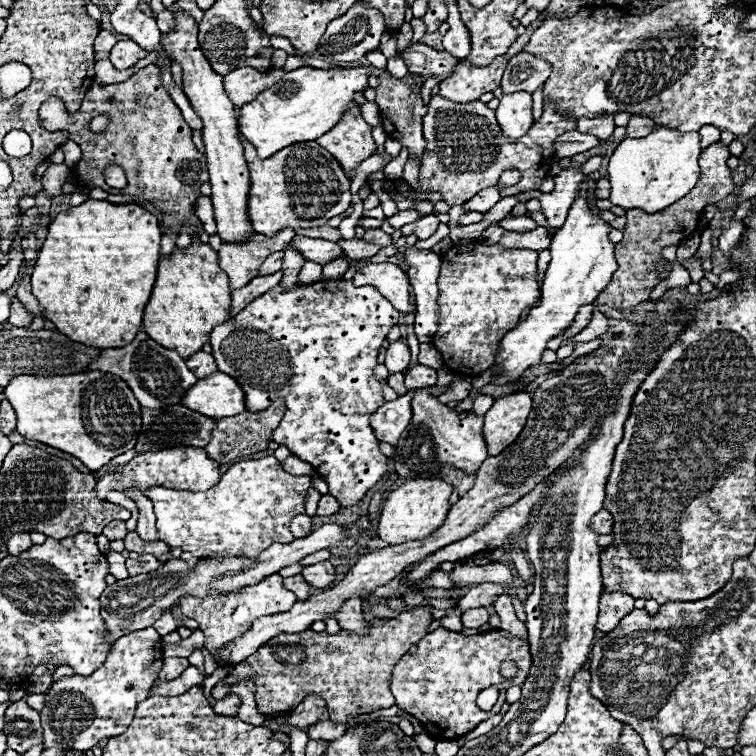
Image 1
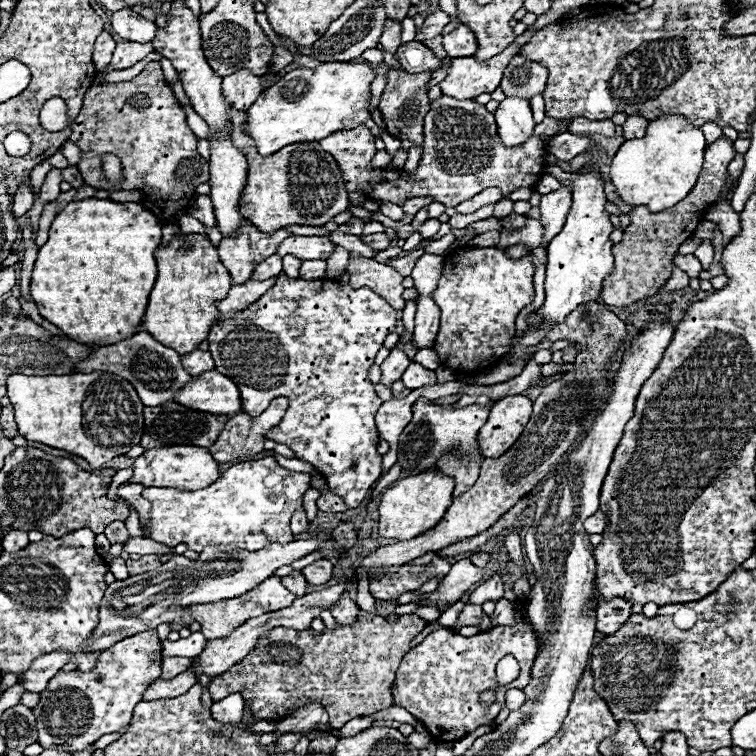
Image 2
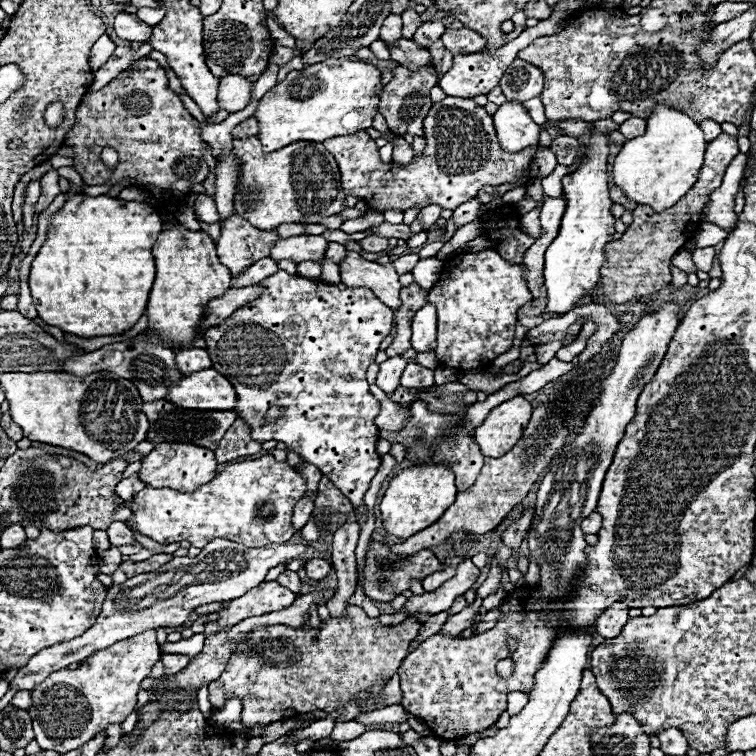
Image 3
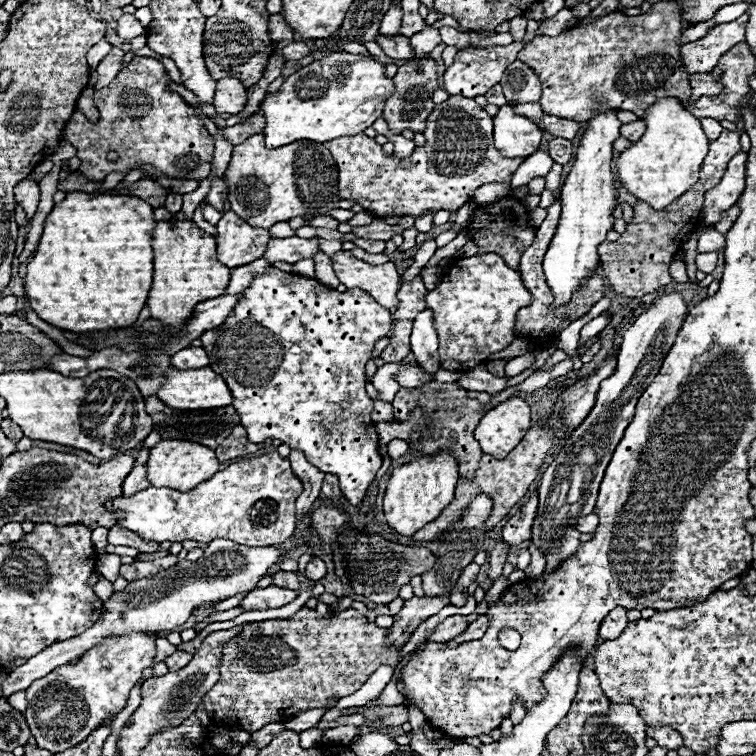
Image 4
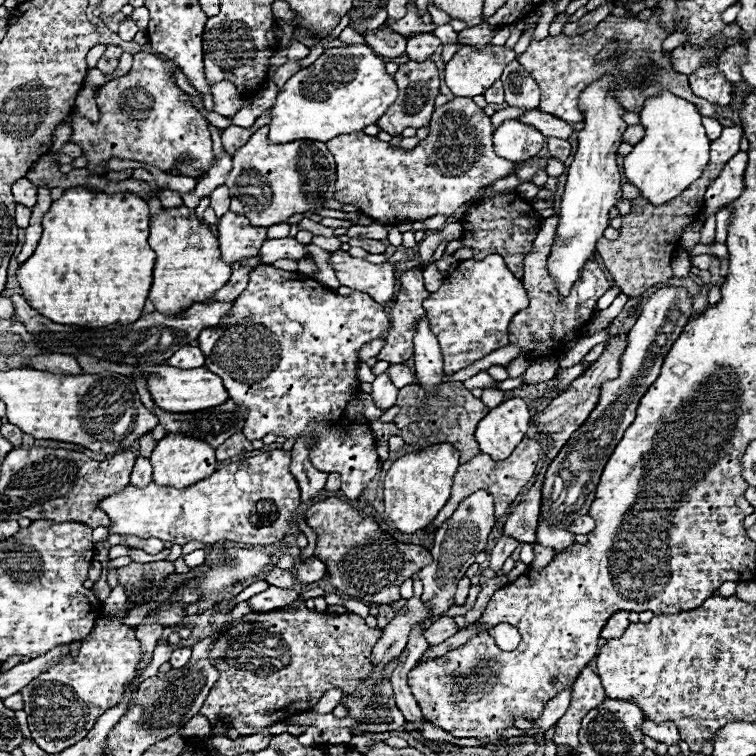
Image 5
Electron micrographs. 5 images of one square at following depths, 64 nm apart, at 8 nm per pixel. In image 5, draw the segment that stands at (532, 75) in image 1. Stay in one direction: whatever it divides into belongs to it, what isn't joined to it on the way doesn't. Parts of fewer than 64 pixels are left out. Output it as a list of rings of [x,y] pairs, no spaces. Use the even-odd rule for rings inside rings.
[[[516,60],[506,64],[504,74],[502,74],[502,82],[504,82],[504,92],[506,92],[506,104],[508,106],[526,108],[526,110],[538,108],[540,88]]]

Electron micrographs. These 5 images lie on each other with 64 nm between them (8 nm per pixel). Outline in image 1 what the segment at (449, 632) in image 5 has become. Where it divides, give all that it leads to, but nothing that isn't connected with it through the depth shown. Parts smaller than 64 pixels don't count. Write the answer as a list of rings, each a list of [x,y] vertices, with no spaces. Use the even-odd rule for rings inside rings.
[[[472,608],[462,614],[462,624],[466,628],[480,628],[484,622],[488,622],[488,618],[490,618],[490,614],[486,608]]]

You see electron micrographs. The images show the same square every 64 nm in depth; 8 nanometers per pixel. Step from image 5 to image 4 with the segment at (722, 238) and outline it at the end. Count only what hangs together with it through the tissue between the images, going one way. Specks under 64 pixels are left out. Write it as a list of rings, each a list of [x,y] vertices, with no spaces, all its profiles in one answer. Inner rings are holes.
[[[737,204],[732,206],[730,210],[727,210],[721,220],[716,223],[715,228],[722,234],[726,234],[728,230],[732,227],[733,222],[740,214],[740,208]]]

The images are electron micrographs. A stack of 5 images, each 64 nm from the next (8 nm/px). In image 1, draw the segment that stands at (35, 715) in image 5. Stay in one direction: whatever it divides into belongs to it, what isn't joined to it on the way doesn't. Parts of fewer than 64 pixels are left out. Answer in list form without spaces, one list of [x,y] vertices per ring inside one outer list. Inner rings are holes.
[[[150,626],[118,638],[106,656],[106,662],[92,676],[72,674],[52,682],[44,698],[44,708],[40,710],[44,746],[52,748],[52,744],[62,744],[86,752],[102,738],[124,732],[134,718],[136,704],[148,696],[160,668],[162,644],[158,632]]]

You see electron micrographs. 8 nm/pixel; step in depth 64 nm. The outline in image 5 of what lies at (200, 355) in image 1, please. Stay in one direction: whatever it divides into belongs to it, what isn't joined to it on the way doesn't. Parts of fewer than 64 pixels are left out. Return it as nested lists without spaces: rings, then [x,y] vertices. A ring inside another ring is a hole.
[[[184,346],[184,348],[180,348],[178,352],[172,354],[172,358],[168,360],[168,364],[174,366],[174,368],[182,368],[182,370],[204,366],[204,354],[200,352],[200,348]]]

